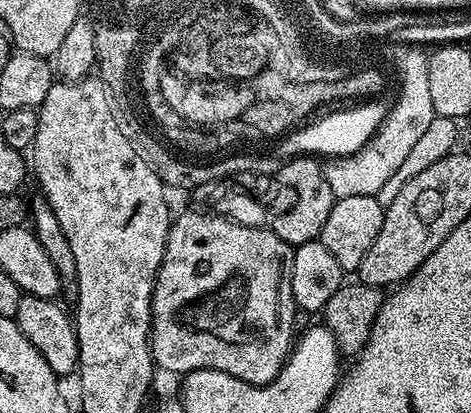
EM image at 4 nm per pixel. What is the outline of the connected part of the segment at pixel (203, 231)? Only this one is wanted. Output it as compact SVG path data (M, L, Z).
M200 210L204 212L184 212L180 217L171 221L168 229L168 241L164 247L164 257L160 263L160 269L156 271L156 285L152 291L152 359L157 369L165 368L168 372L179 372L185 374L194 370L202 370L209 368L210 370L220 370L225 374L232 374L236 378L242 379L244 382L263 385L270 383L276 378L277 374L282 371L285 361L288 359L290 349L294 344L294 333L292 334L292 327L296 324L296 316L298 317L298 309L294 302L294 294L290 290L290 270L292 269L292 253L294 248L288 245L276 234L271 227L265 226L263 228L256 228L254 226L242 226L238 222L228 219L227 216L219 215L211 210Z

